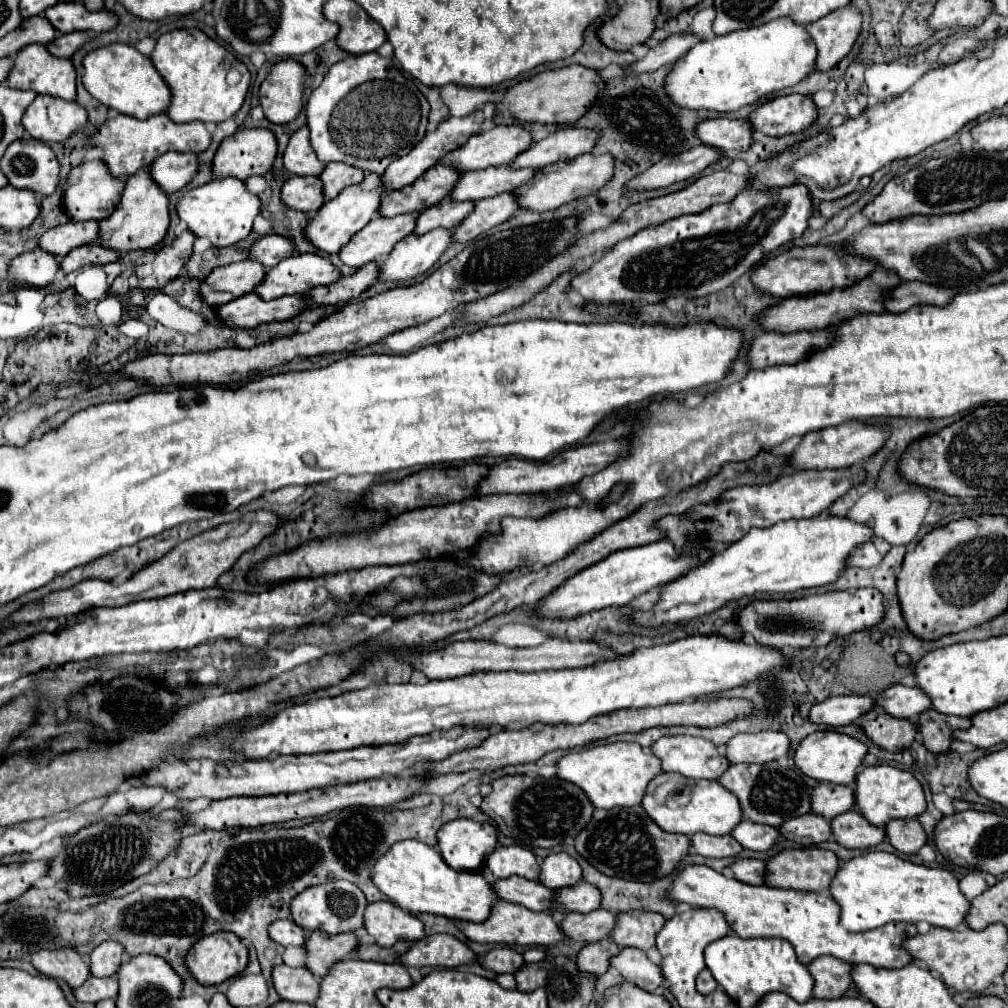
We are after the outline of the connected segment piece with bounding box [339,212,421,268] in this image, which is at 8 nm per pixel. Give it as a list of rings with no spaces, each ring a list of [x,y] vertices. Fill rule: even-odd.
[[[421,212],[399,214],[395,218],[375,216],[363,230],[359,230],[347,246],[339,252],[341,260],[349,266],[363,266],[371,260],[383,260],[391,254],[395,242],[413,232]]]

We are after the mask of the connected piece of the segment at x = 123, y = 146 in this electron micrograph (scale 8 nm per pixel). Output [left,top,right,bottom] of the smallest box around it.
[91,114,211,176]

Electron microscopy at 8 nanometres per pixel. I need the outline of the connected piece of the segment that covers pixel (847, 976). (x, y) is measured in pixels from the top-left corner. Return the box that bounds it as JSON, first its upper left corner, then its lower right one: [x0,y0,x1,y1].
[809,956,853,998]

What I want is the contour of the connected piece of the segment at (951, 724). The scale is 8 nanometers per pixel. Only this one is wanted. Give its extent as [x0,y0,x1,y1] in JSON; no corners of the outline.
[917,710,971,754]

